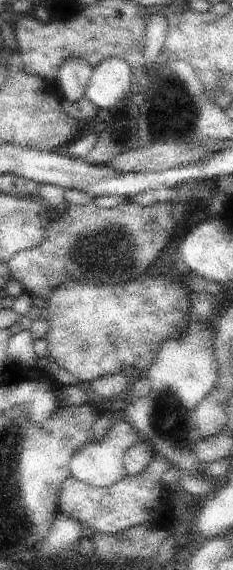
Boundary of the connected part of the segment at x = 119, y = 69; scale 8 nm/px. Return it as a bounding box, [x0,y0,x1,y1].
[86,57,133,109]

